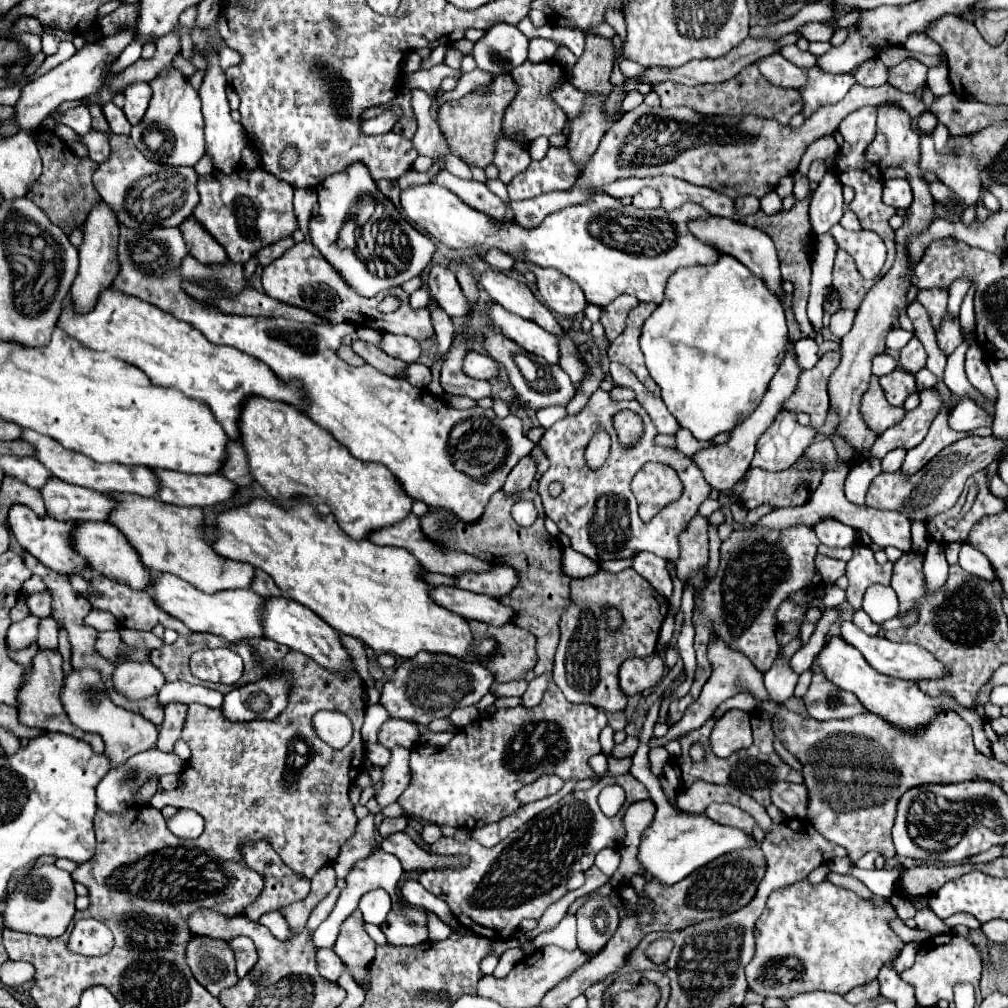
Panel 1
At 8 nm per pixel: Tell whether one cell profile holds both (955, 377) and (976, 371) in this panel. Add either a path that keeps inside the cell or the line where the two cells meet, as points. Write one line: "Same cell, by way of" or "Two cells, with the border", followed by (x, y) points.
Two cells, with the border (970, 347), (965, 358), (967, 378), (970, 384), (983, 397), (986, 397), (989, 402)

